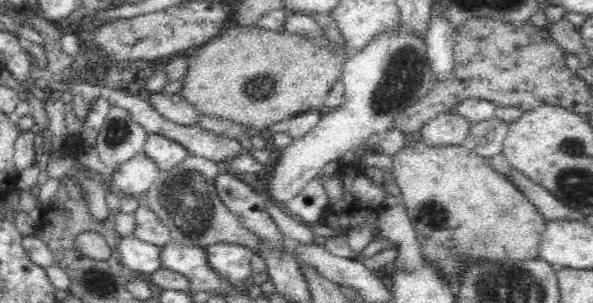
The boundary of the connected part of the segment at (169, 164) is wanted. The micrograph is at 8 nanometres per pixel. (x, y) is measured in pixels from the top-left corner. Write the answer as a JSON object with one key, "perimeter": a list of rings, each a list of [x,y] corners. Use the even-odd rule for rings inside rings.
{"perimeter":[[[150,134],[147,137],[143,152],[156,163],[159,172],[178,167],[178,164],[186,161],[186,156],[189,154],[182,145],[160,134]]]}

